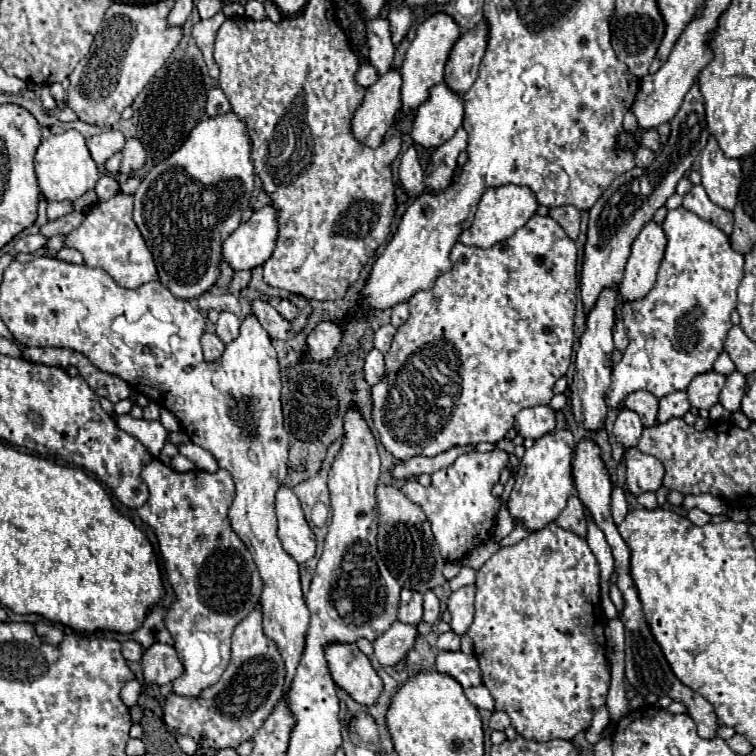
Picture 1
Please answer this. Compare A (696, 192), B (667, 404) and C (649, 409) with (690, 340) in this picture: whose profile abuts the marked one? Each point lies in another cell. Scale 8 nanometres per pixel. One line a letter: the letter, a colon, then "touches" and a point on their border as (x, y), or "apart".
A: touches (705, 220)
B: touches (672, 392)
C: touches (640, 390)

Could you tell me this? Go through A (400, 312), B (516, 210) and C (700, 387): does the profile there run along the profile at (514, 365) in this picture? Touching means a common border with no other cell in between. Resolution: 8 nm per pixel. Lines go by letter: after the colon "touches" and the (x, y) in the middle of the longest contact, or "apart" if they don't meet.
A: touches (408, 315)
B: touches (500, 240)
C: apart

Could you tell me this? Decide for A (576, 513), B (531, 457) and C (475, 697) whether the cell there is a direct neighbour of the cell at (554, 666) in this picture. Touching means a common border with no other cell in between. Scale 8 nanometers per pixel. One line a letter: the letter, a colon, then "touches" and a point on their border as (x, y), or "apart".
A: touches (569, 530)
B: touches (543, 527)
C: touches (491, 695)

